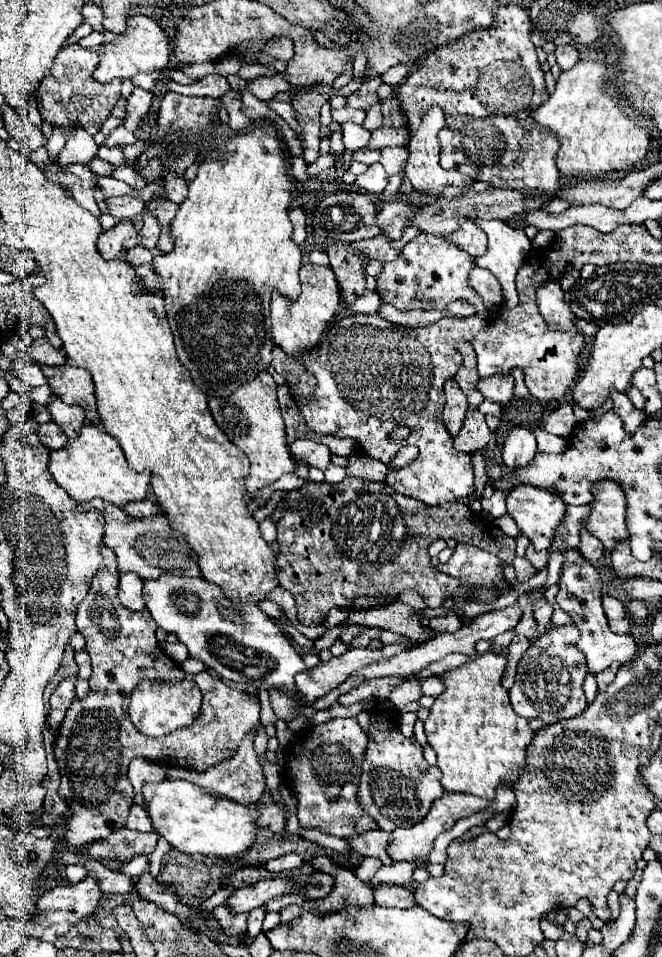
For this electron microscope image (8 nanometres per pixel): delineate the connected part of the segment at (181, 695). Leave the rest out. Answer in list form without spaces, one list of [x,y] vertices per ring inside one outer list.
[[[181,679],[177,683],[165,681],[141,681],[133,693],[129,703],[129,719],[131,723],[147,737],[161,737],[173,733],[175,729],[191,725],[201,709],[201,691],[191,679]]]

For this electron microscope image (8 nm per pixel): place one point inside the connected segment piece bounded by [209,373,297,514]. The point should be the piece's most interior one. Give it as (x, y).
(251, 418)

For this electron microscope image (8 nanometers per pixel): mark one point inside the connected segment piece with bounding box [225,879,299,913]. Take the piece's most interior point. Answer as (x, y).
(243, 900)

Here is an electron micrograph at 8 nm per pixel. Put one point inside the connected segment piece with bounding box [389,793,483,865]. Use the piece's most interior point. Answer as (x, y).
(413, 844)

